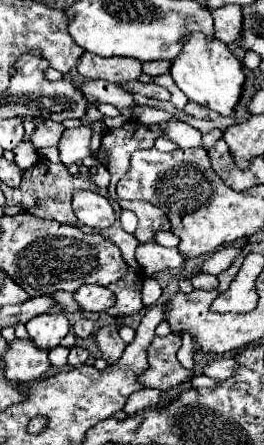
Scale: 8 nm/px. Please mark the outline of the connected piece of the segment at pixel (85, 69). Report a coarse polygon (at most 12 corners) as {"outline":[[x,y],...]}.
{"outline":[[83,53],[77,71],[85,79],[135,81],[139,59]]}

